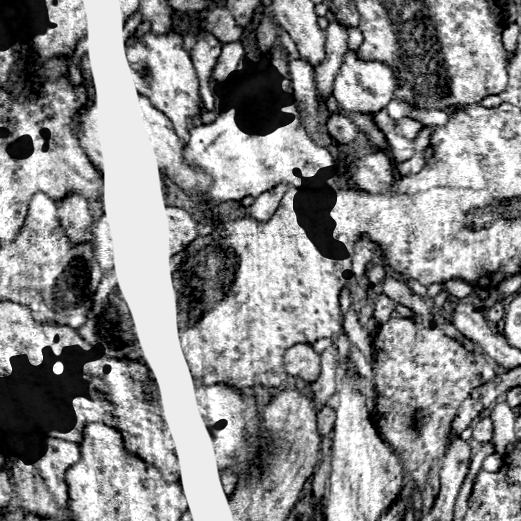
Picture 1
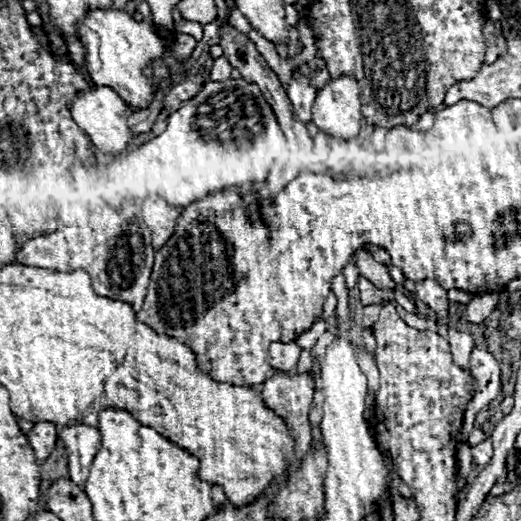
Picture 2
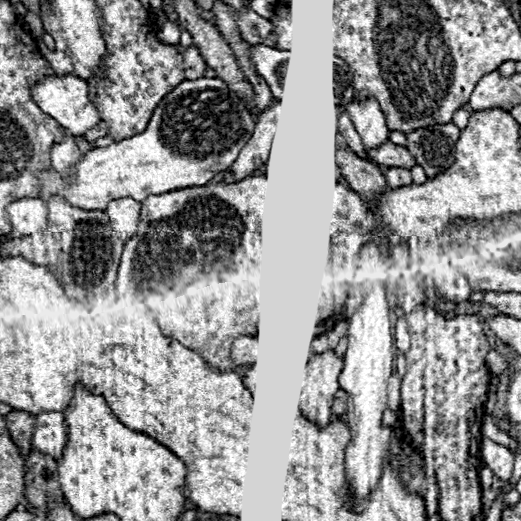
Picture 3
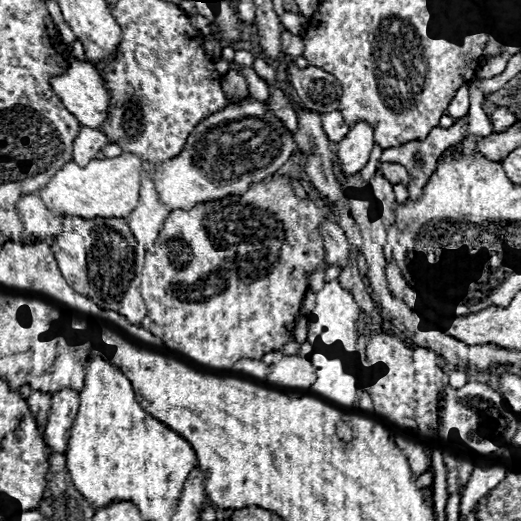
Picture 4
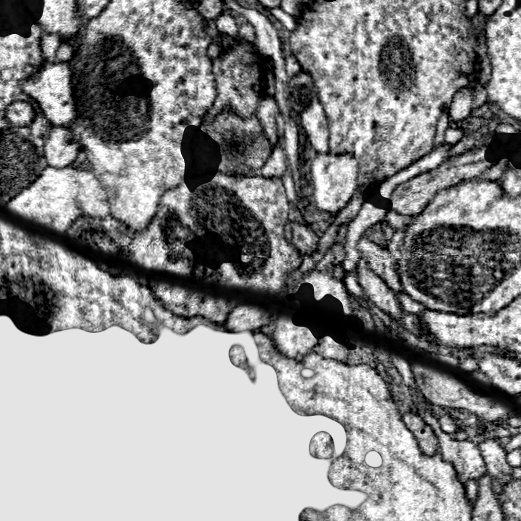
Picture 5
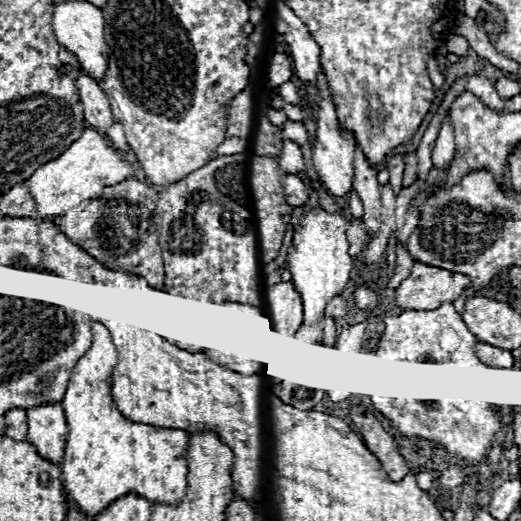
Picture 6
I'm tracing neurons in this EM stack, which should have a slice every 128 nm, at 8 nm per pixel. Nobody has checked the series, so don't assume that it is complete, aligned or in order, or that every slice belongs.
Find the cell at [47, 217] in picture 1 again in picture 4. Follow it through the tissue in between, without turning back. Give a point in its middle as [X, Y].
[35, 215]

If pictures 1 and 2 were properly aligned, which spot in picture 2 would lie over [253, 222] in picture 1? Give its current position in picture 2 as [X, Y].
[245, 216]

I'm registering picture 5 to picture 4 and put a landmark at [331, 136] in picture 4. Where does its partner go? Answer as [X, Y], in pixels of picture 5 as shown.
[314, 153]

